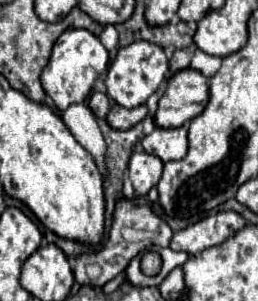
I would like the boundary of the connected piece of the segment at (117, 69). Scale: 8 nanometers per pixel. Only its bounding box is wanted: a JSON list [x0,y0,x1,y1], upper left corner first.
[105,41,169,109]

